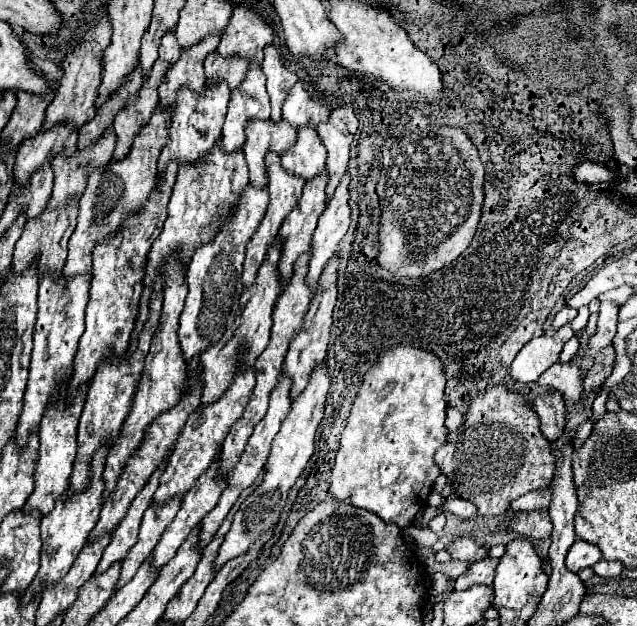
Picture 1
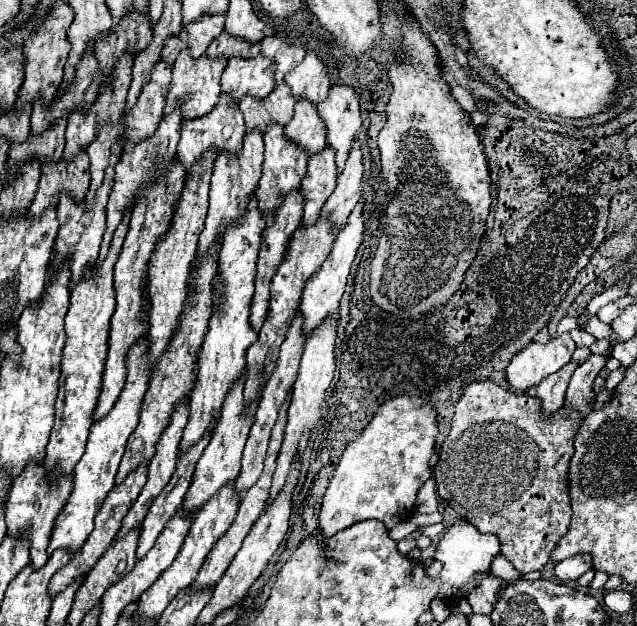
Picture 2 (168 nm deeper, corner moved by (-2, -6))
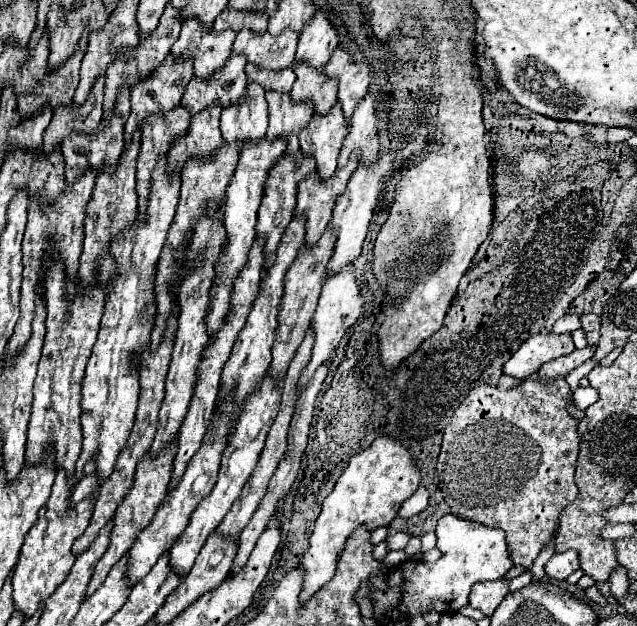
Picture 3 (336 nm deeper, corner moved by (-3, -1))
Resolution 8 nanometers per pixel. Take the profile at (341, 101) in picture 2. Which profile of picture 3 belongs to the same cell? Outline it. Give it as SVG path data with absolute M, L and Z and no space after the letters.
M338 47L334 51L330 63L324 67L324 73L330 79L338 81L338 103L342 105L344 119L350 125L356 105L368 93L370 69L364 63L352 63L350 53L346 53L342 47Z

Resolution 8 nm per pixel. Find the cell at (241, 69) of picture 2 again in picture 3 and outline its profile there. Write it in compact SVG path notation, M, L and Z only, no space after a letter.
M242 29L236 35L232 53L246 55L248 63L252 65L280 71L292 63L296 43L298 43L298 35L294 35L294 31L282 31L282 35L272 37L270 33L254 35L252 31Z

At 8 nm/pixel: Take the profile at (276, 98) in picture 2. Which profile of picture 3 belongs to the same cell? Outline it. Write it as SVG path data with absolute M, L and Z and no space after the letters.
M252 63L246 65L246 77L248 77L248 83L258 83L266 91L280 91L280 93L290 93L294 79L296 79L292 69L266 71L266 69L254 67Z

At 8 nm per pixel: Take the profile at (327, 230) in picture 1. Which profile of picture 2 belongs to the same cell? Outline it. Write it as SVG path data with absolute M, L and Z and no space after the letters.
M353 140L353 148L349 152L347 164L337 178L337 188L325 202L323 210L329 212L331 220L335 222L337 230L345 226L349 212L361 200L361 176L363 176L363 152L359 140Z

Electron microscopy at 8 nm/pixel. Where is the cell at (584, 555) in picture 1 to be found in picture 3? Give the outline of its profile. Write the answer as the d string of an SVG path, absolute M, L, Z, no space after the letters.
M564 551L556 553L548 563L546 563L546 575L552 579L566 579L570 573L574 573L580 567L580 559L576 551Z

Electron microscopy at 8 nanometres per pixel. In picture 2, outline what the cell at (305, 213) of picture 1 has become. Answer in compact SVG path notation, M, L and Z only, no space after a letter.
M325 148L325 152L319 152L317 156L309 156L305 180L301 182L303 194L305 194L305 214L303 224L311 226L319 218L319 212L325 204L325 200L331 196L337 180L337 166L333 148Z

